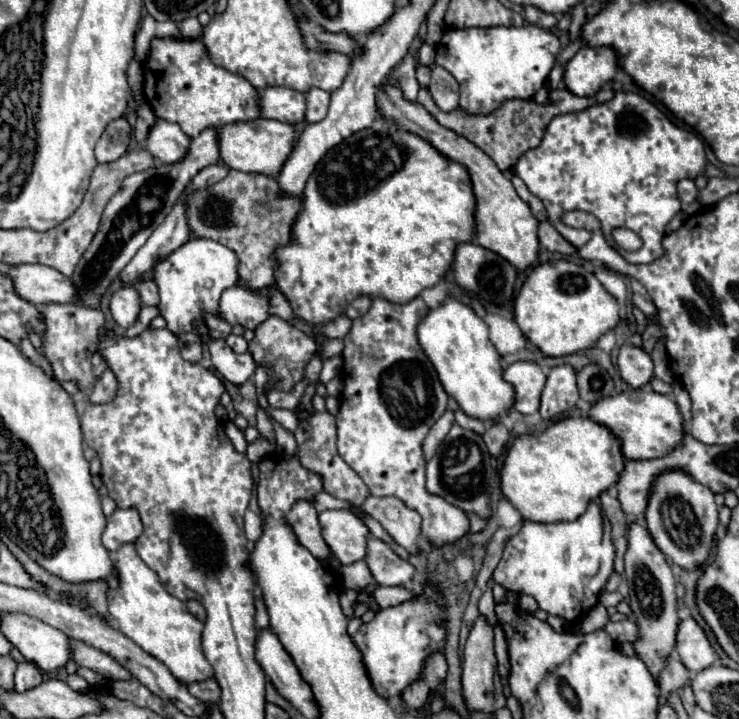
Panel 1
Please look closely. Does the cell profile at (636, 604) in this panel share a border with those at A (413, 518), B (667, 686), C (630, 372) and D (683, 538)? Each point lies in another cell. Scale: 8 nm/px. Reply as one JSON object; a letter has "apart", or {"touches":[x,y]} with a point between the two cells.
{"A":"apart","B":{"touches":[665,662]},"C":"apart","D":{"touches":[655,543]}}

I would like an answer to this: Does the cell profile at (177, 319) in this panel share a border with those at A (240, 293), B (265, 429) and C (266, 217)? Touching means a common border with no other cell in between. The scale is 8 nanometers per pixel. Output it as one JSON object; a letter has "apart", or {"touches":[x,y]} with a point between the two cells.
{"A":{"touches":[221,294]},"B":"apart","C":{"touches":[229,249]}}

